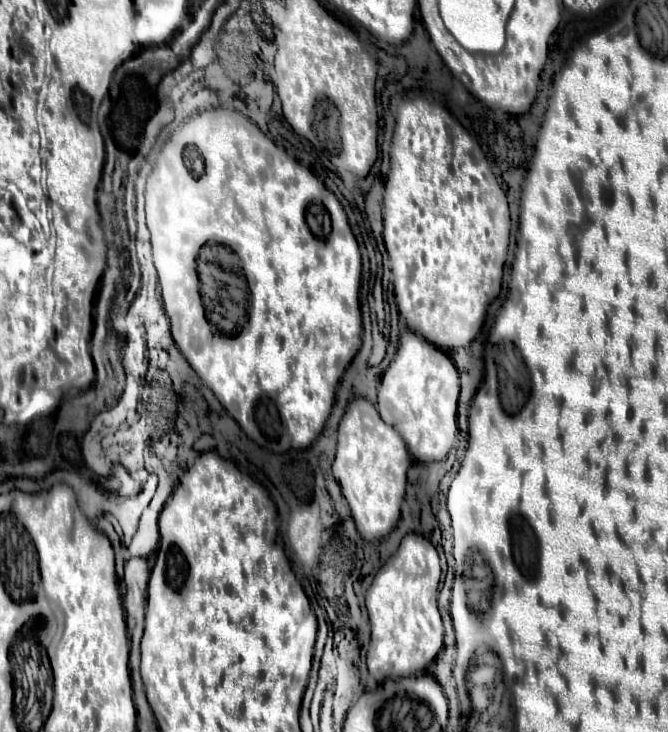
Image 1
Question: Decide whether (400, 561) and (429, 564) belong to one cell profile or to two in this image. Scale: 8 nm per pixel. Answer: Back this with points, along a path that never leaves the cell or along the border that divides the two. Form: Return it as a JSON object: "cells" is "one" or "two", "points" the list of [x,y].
{"cells":"one","points":[[419,548],[430,553]]}

